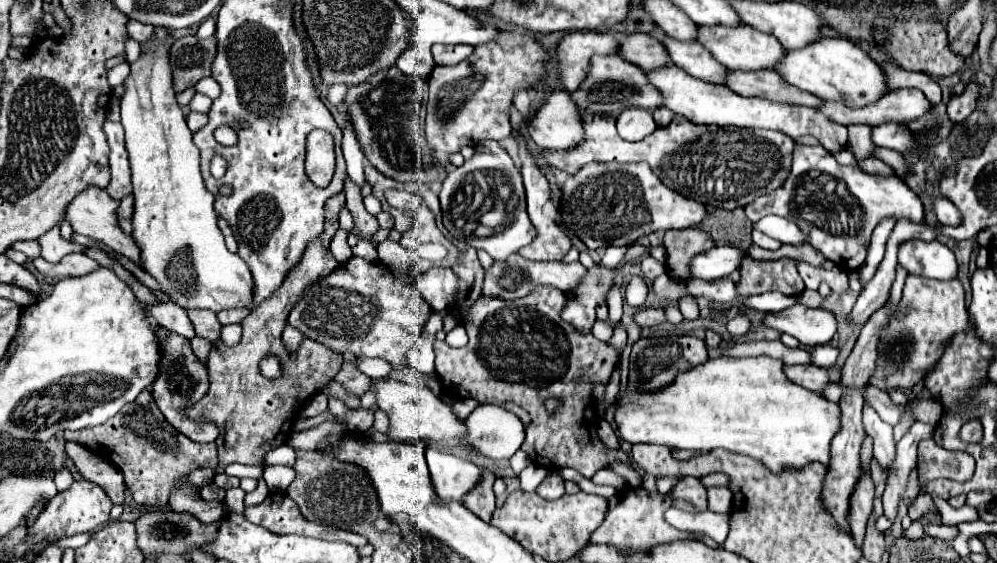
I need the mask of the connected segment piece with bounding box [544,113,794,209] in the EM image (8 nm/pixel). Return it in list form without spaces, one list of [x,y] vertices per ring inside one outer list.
[[[584,113],[584,129],[586,139],[570,149],[570,151],[544,151],[548,165],[562,169],[566,173],[574,173],[580,167],[592,161],[616,161],[616,163],[630,163],[630,161],[646,161],[652,171],[660,177],[660,181],[674,189],[680,195],[696,199],[710,207],[722,209],[736,209],[746,207],[760,195],[768,195],[778,189],[790,175],[792,165],[792,139],[780,131],[766,131],[766,129],[722,129],[722,127],[708,127],[708,125],[694,125],[688,119],[674,117],[668,127],[658,127],[654,133],[646,135],[642,141],[626,141],[616,133],[616,119],[612,115],[598,115],[598,113]]]

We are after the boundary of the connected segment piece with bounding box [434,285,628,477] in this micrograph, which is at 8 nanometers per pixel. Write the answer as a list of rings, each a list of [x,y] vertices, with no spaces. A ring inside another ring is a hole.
[[[540,285],[536,287],[528,297],[522,297],[522,299],[516,299],[516,301],[502,301],[502,299],[490,299],[490,297],[480,297],[478,303],[474,303],[474,307],[470,309],[468,317],[462,321],[464,329],[468,331],[468,345],[462,347],[462,349],[452,349],[448,347],[444,341],[434,341],[434,353],[436,353],[436,373],[440,375],[440,383],[442,383],[442,391],[444,395],[448,395],[450,399],[466,399],[466,397],[472,397],[476,399],[478,403],[492,403],[492,405],[502,405],[506,401],[514,401],[518,405],[522,405],[530,415],[532,415],[532,425],[526,429],[526,439],[522,443],[522,451],[532,459],[532,461],[542,461],[538,465],[542,467],[572,467],[576,469],[578,473],[582,473],[584,477],[592,477],[596,471],[604,469],[604,467],[610,467],[614,461],[622,461],[622,463],[628,463],[628,455],[622,451],[622,449],[608,449],[597,435],[597,423],[598,417],[594,415],[594,407],[592,407],[592,395],[594,395],[594,383],[608,383],[612,371],[614,371],[614,363],[618,361],[618,351],[614,347],[610,347],[608,343],[604,341],[598,341],[596,337],[592,335],[584,335],[580,331],[576,331],[570,323],[562,321],[560,319],[560,311],[562,307],[566,305],[566,293],[552,287],[552,285]],[[548,397],[558,397],[564,401],[564,405],[554,413],[554,415],[548,415],[546,409],[544,409],[544,399]]]

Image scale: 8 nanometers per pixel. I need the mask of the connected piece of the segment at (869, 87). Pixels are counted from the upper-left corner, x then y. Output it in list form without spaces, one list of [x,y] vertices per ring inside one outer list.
[[[820,37],[804,49],[786,51],[776,71],[794,87],[810,91],[820,99],[846,103],[848,107],[866,107],[866,103],[874,103],[880,95],[890,93],[884,69],[862,47],[842,37]]]

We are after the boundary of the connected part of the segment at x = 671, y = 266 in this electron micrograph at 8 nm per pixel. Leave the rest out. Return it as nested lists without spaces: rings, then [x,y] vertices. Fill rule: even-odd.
[[[698,227],[680,229],[680,231],[666,231],[664,247],[668,251],[666,271],[672,281],[684,283],[690,281],[690,259],[710,247],[714,247],[714,239]]]

